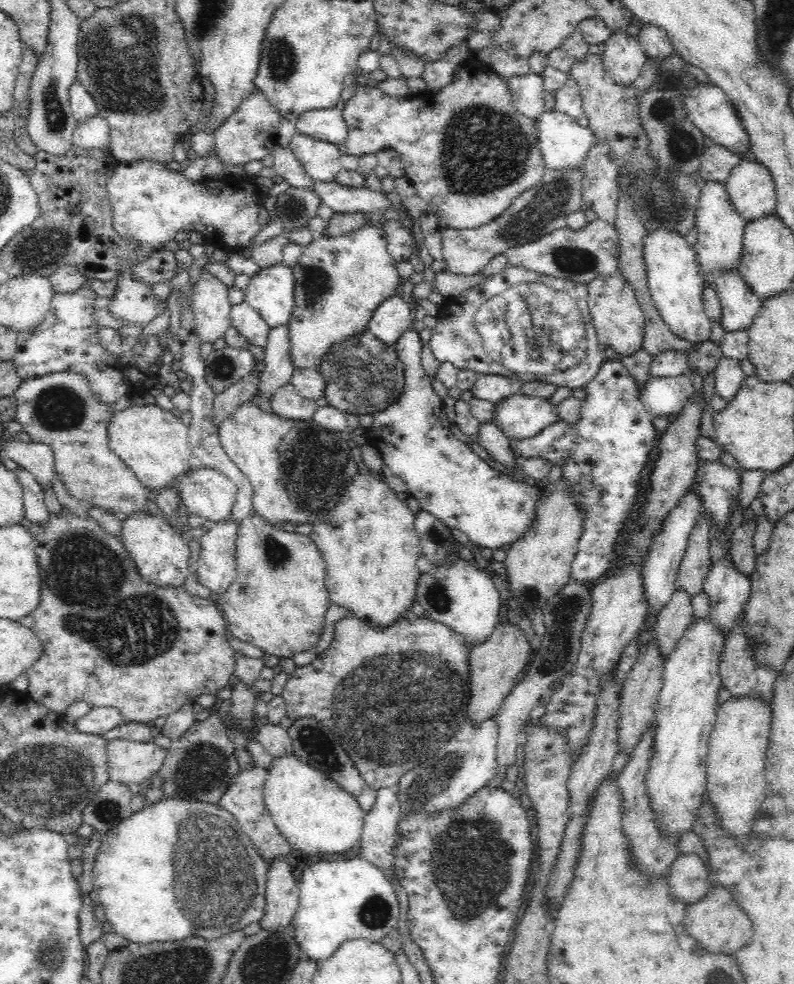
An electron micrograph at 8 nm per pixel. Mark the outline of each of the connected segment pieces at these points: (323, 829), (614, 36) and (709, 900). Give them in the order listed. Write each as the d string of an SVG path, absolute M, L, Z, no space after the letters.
M290 753L272 760L264 798L272 823L293 850L310 856L349 853L361 841L364 812L358 801L316 767Z
M624 30L612 32L604 48L600 57L608 74L617 85L630 86L646 66L648 56L643 52L643 47Z
M722 884L710 886L708 893L700 902L685 906L683 920L687 933L712 954L724 954L735 957L742 947L752 942L753 926L751 920L744 914L738 903L732 898L731 892Z

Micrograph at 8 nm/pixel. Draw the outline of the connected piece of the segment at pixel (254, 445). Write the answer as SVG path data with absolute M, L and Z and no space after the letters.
M242 404L232 416L222 422L218 428L219 431L219 441L221 442L221 447L225 450L227 457L236 464L236 467L240 470L240 473L246 478L252 486L253 492L253 510L255 514L258 514L268 526L278 527L282 524L296 524L297 526L302 526L302 524L312 524L313 522L318 522L321 517L327 515L336 506L337 500L341 496L341 492L344 491L352 482L354 475L358 474L357 466L355 462L352 462L352 450L348 446L346 440L342 440L340 432L336 432L323 426L320 426L316 421L296 421L294 419L288 420L284 418L279 418L279 416L268 416L264 412L260 412L254 404Z

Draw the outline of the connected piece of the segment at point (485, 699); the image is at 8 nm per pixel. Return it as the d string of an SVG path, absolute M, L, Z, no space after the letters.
M496 624L492 634L474 646L467 658L471 696L467 702L467 710L463 714L462 721L470 719L470 723L475 725L496 716L502 708L504 699L515 686L518 674L530 661L532 652L534 650L526 642L526 638L522 636L520 630L516 630L512 626Z

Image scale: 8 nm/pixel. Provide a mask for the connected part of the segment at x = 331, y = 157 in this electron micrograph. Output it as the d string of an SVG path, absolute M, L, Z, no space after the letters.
M296 133L289 144L304 170L316 181L332 183L343 168L338 145Z

